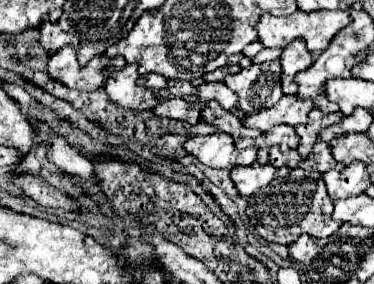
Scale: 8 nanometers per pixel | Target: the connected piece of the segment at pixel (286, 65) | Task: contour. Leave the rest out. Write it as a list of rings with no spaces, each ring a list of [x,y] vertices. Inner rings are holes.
[[[293,40],[281,54],[281,66],[283,66],[283,74],[281,74],[281,84],[283,84],[283,92],[285,94],[297,94],[297,82],[295,82],[295,74],[309,68],[313,62],[311,52],[307,50],[303,40]]]

